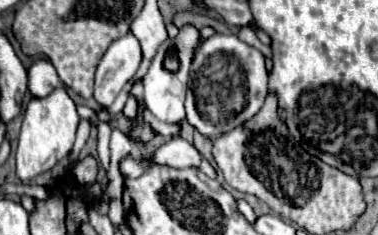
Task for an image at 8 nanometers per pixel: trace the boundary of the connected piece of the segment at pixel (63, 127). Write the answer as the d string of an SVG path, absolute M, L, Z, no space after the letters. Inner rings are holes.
M57 87L47 97L33 97L25 109L19 145L17 145L17 177L21 181L31 181L39 173L53 169L61 159L65 159L75 143L75 131L79 127L77 105L65 91L65 87Z

